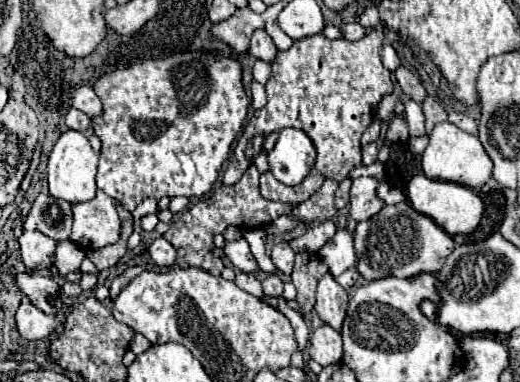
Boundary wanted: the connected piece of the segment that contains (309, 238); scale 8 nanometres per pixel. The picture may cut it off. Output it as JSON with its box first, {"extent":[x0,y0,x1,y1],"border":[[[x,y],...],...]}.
{"extent":[289,221,337,253],"border":[[[323,221],[323,223],[317,223],[317,225],[309,227],[305,233],[293,237],[289,241],[289,245],[295,253],[299,253],[299,251],[315,253],[335,235],[335,231],[337,231],[337,227],[335,227],[333,221]]]}

